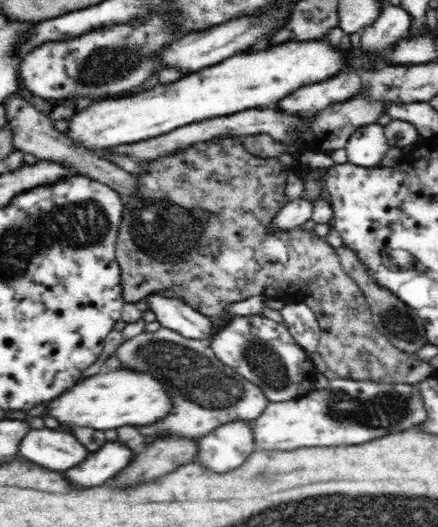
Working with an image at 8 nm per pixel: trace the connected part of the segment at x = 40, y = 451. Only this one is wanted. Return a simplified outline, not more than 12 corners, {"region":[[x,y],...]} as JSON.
{"region":[[30,430],[20,454],[50,470],[68,470],[88,450],[72,434]]}

